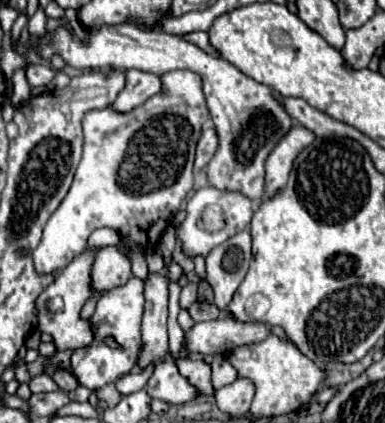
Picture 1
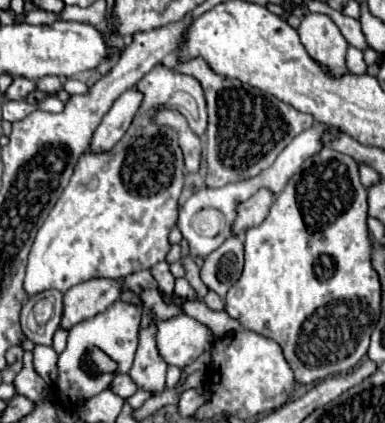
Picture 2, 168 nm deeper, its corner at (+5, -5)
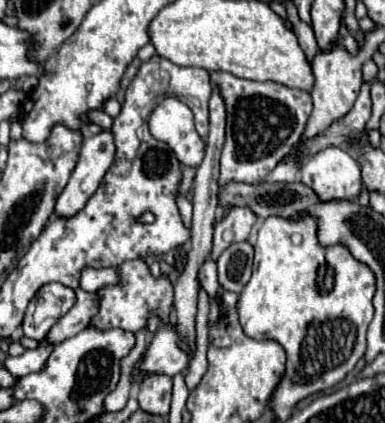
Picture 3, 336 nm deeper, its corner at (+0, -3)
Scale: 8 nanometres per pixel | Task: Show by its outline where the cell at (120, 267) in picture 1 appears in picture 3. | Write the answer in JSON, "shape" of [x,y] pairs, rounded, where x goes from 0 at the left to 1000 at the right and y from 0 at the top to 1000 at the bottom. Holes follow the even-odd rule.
{"shape":[[[210,681],[195,686],[195,700],[200,700],[200,709],[195,709],[190,728],[184,728],[169,747],[158,747],[158,752],[148,757],[148,766],[132,775],[117,813],[122,813],[122,809],[153,813],[153,809],[164,809],[169,799],[195,794],[200,785],[210,785],[216,775],[226,775],[226,771],[236,766],[242,747],[247,747],[252,733],[257,733],[262,700],[257,700],[252,690],[221,690],[221,686],[210,686]]]}

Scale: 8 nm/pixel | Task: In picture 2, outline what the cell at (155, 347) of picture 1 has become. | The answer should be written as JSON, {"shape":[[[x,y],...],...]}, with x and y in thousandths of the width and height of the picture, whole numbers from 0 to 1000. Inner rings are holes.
{"shape":[[[400,761],[384,775],[364,780],[364,813],[353,827],[348,865],[338,875],[338,894],[358,908],[358,917],[390,922],[395,931],[421,931],[431,922],[431,861],[410,837],[400,790]]]}

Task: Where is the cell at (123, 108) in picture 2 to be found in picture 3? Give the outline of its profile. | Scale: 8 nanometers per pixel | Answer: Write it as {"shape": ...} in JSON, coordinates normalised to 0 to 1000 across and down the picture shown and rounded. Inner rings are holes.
{"shape":[[[268,307],[216,331],[216,345],[205,359],[205,388],[184,411],[179,435],[169,440],[169,449],[148,473],[148,487],[143,487],[148,511],[179,515],[216,492],[216,482],[252,449],[262,421],[288,392],[294,369],[299,369],[299,331],[288,307]]]}

